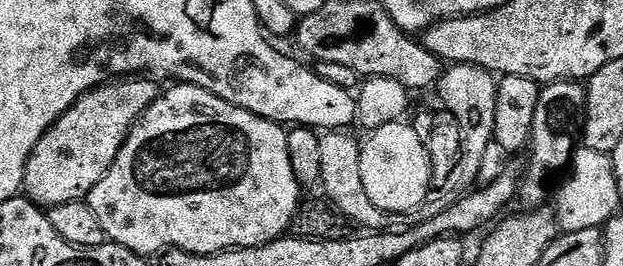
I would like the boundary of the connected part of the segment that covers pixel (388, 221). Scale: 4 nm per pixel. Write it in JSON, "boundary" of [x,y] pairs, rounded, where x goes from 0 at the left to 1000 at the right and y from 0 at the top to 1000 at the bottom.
{"boundary":[[[528,492],[515,515],[514,707],[522,707],[520,737],[528,767],[538,774],[552,816],[559,816],[568,850],[581,846],[578,857],[586,868],[629,865],[645,842],[647,816],[640,805],[616,801],[589,741],[578,673],[579,545],[563,504],[560,492]]]}

